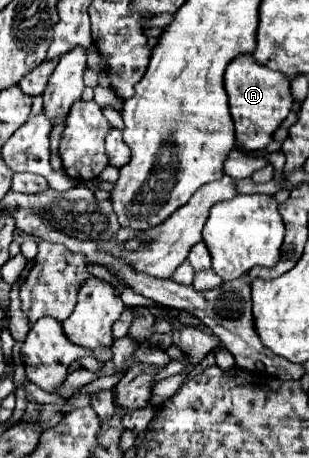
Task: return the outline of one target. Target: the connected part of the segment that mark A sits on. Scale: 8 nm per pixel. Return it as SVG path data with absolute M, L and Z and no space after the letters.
M251 55L235 57L225 69L225 91L229 95L231 117L235 123L235 135L241 149L255 151L263 149L271 143L273 131L281 125L281 121L289 115L293 105L291 83L281 71L267 69Z

